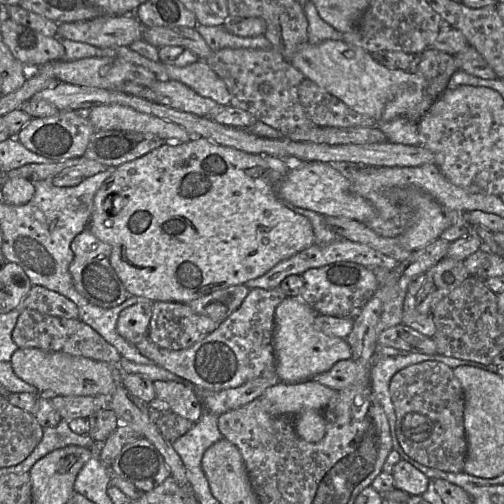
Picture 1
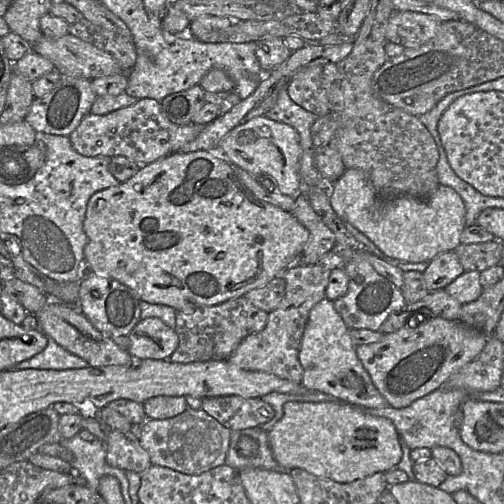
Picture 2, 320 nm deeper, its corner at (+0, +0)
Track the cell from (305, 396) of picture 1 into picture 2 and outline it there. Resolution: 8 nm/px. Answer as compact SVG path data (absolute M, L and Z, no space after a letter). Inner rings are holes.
M289 401L283 406L283 416L267 431L274 459L283 470L301 468L309 473L337 482L351 482L375 472L396 468L402 458L399 433L393 422L373 416L364 408L342 401Z

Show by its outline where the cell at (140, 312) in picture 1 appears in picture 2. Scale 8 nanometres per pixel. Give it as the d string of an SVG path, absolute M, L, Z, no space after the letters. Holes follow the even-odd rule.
M158 317L141 319L128 337L128 352L135 360L167 360L179 345L175 329Z

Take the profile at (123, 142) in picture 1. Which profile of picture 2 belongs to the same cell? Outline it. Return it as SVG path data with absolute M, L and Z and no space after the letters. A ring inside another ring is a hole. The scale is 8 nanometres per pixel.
M199 85L173 93L160 101L162 111L177 125L192 123L193 116L206 103L206 91Z

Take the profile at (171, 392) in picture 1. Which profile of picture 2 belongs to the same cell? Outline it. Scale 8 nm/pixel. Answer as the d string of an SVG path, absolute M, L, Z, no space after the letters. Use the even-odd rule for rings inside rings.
M205 397L201 399L200 408L231 431L260 426L274 416L272 406L261 397Z

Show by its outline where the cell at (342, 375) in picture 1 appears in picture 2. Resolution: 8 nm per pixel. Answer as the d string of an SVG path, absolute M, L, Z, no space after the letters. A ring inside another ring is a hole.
M434 317L417 327L409 327L405 324L395 332L384 334L377 342L356 345L356 353L373 384L389 406L403 408L447 383L456 371L472 361L484 349L490 336L467 327L457 320Z

